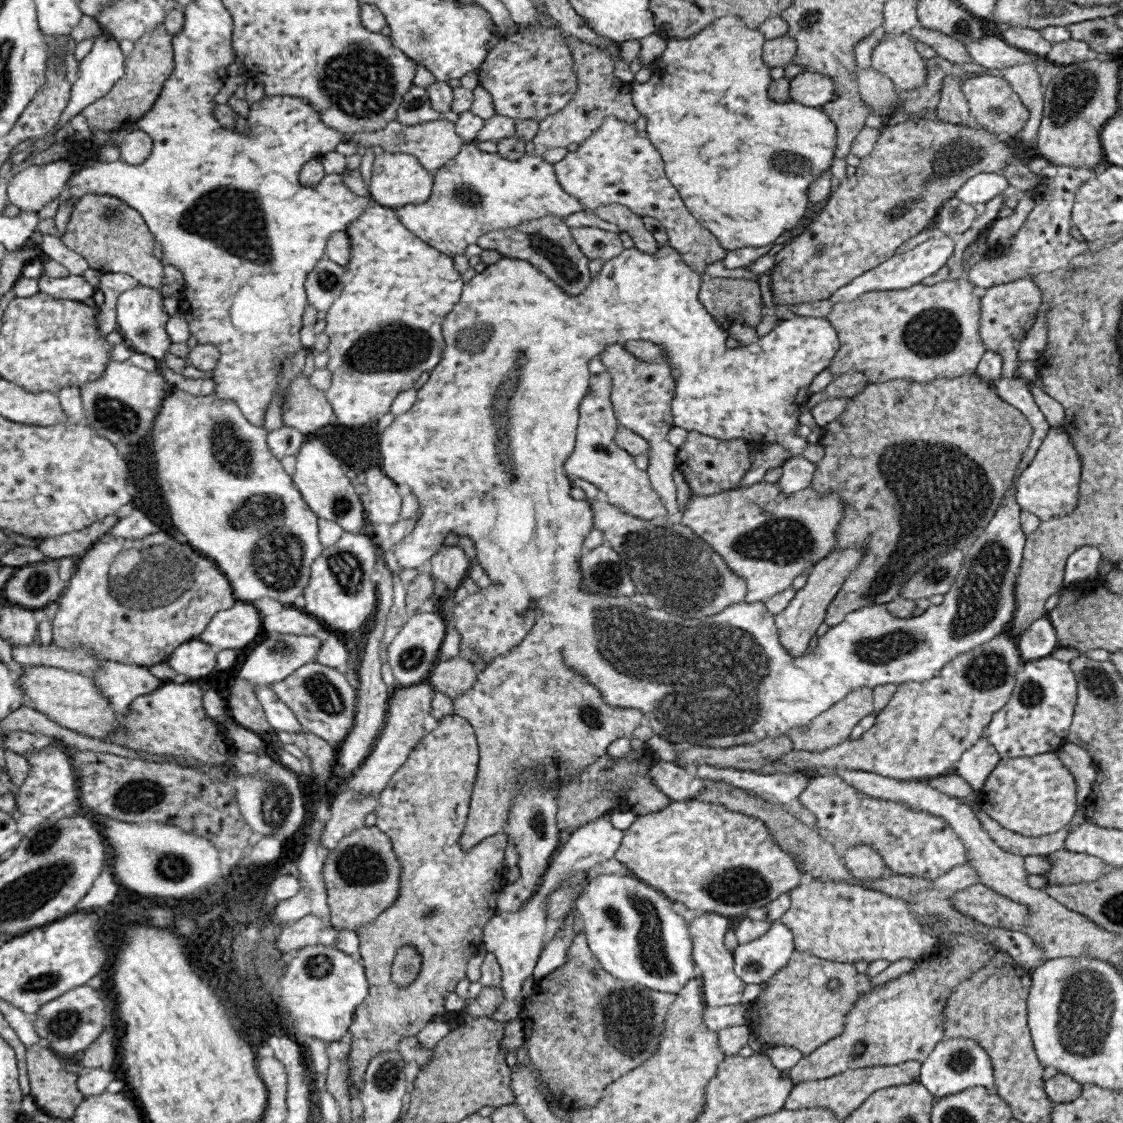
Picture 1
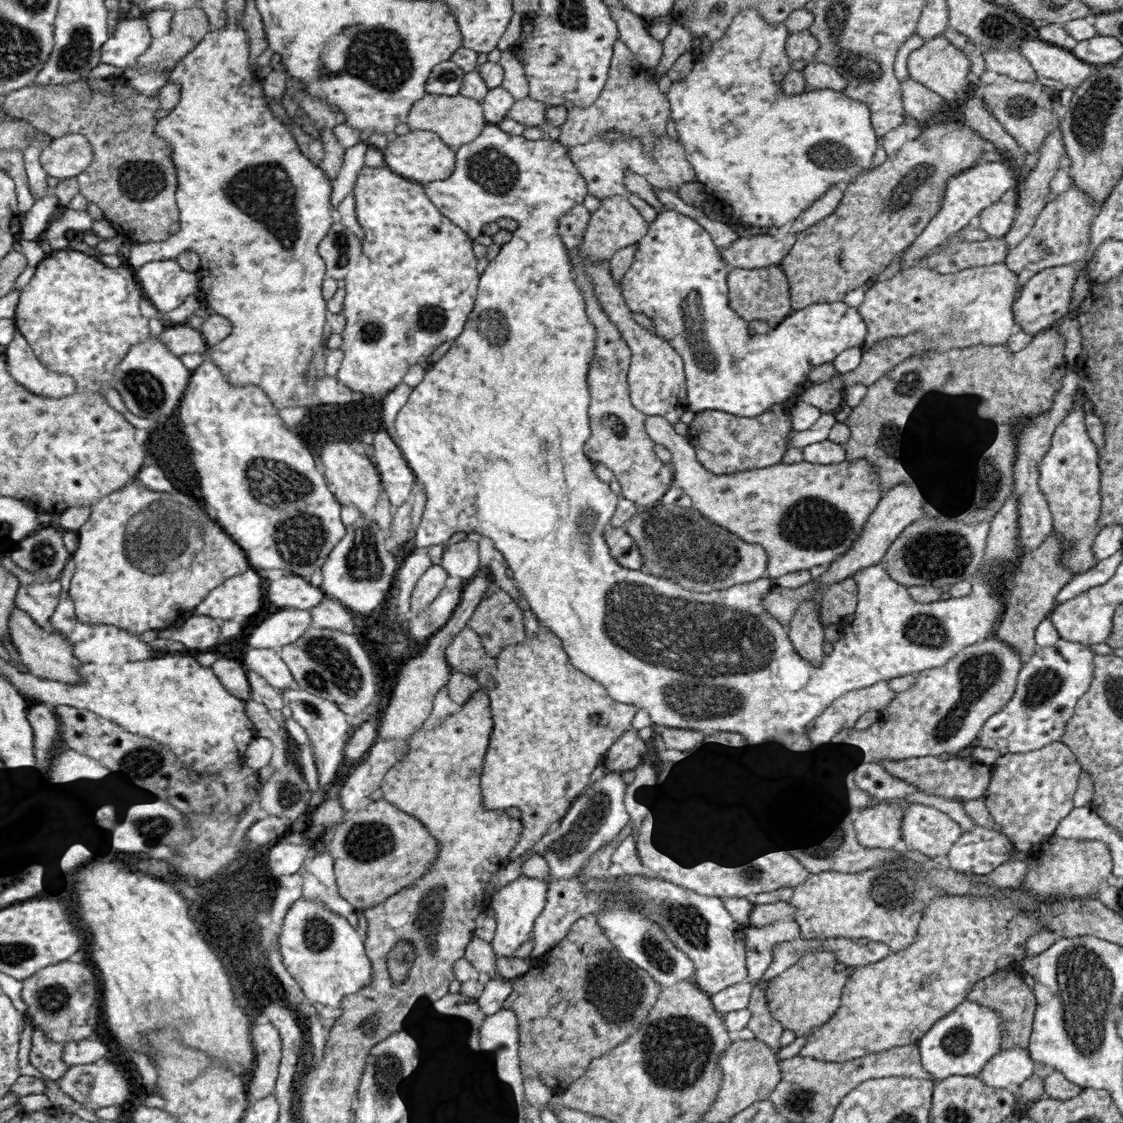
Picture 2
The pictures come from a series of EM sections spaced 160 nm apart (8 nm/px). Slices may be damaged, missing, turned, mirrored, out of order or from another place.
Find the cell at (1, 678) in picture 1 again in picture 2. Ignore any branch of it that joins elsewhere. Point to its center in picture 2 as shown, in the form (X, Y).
(7, 710)

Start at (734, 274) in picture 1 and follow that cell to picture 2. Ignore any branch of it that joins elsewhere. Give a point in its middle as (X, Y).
(603, 165)

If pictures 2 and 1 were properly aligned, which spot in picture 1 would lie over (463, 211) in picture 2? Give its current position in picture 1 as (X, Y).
(443, 237)

